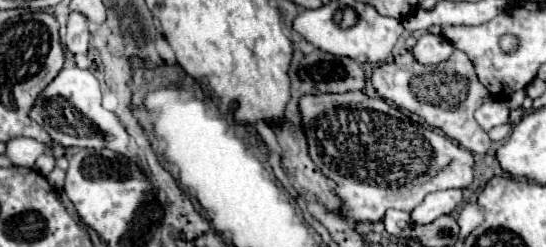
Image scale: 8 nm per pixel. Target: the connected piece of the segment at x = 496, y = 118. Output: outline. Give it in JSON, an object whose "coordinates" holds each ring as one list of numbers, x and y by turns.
{"coordinates":[[491,97,475,111,475,121,485,131,489,131,491,127,497,127,497,125,507,125,509,123,509,107,503,99]]}

